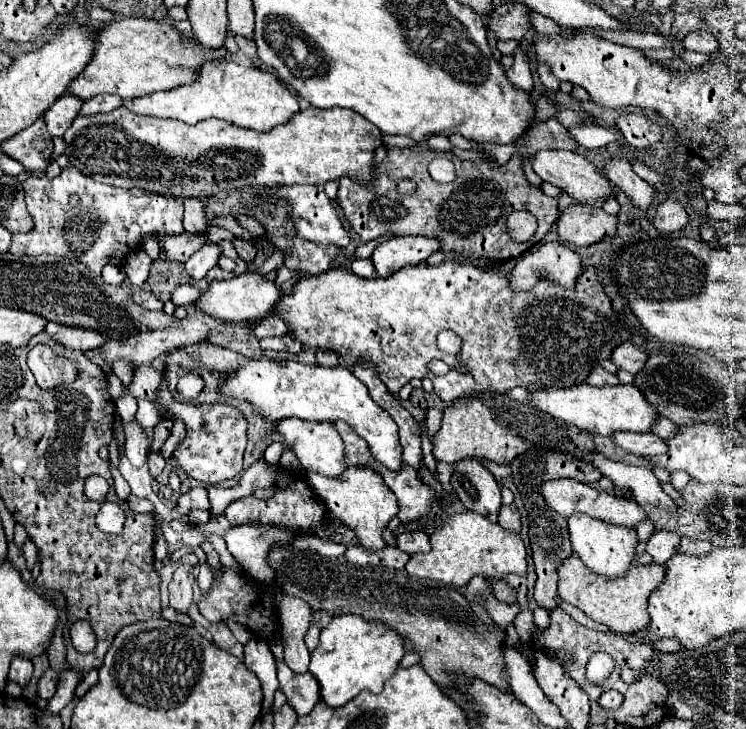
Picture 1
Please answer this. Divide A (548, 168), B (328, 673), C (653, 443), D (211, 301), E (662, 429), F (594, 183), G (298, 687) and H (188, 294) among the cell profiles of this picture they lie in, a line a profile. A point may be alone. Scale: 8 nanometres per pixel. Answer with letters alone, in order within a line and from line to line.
A F
B
C
D
E
G
H

